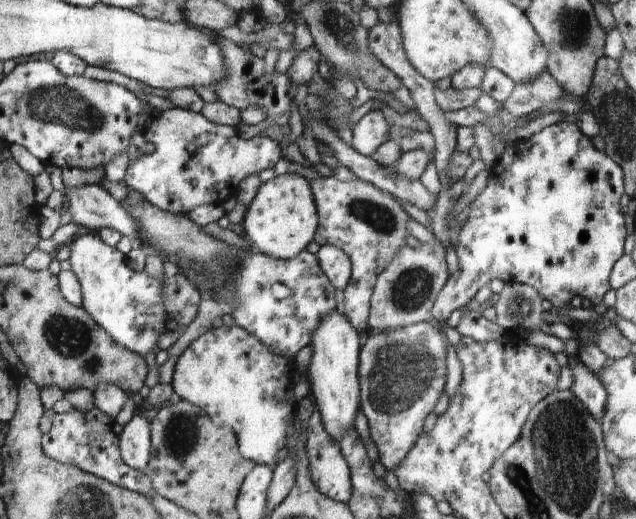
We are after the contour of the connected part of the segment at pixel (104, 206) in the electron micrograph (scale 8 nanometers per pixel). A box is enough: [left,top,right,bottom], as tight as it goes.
[63,185,140,243]

